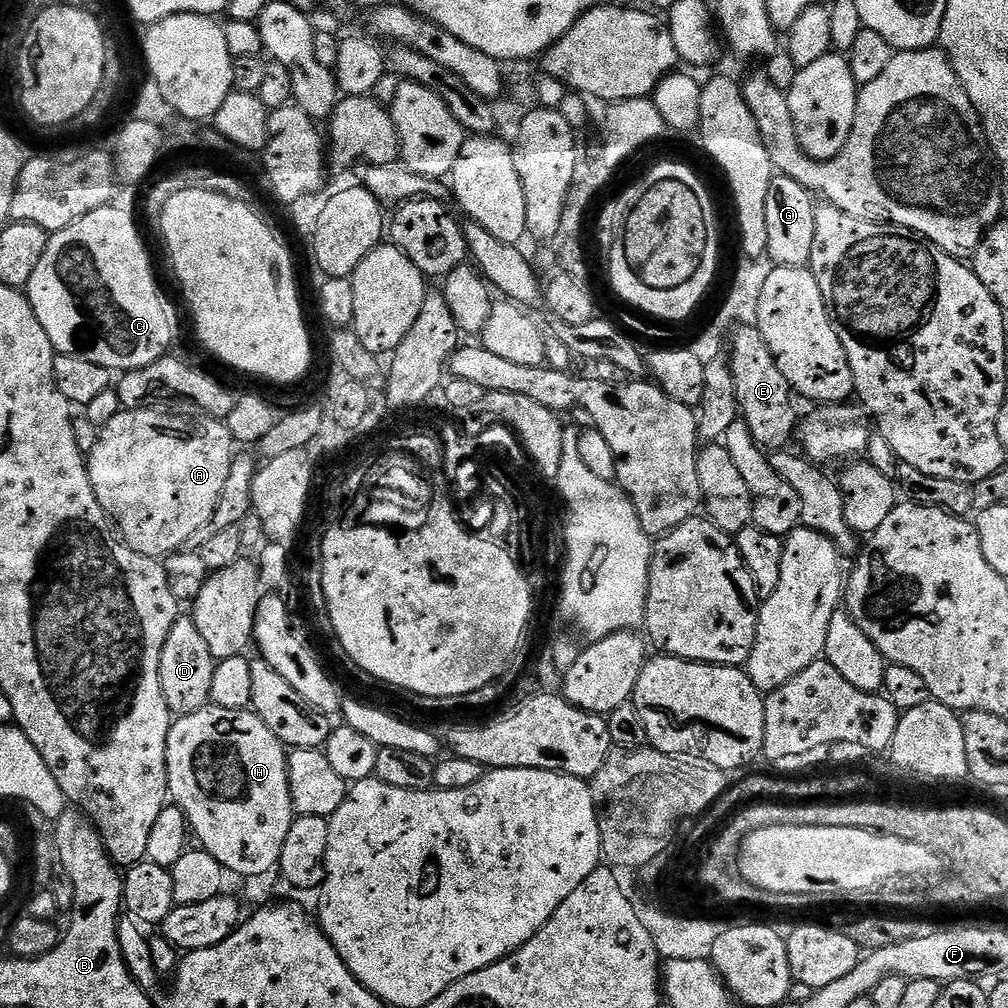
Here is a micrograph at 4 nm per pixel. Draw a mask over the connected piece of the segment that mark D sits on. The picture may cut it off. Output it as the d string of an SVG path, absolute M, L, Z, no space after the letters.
M181 615L174 622L170 634L166 634L166 646L162 646L162 662L158 666L162 698L166 698L166 706L172 711L173 717L194 714L209 707L212 699L210 685L214 682L217 663L210 654L210 646L206 646L206 638L202 638L202 633L191 615Z

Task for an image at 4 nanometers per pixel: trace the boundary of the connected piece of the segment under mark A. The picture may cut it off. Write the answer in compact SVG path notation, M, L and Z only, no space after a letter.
M133 408L131 410L121 410L116 416L110 418L103 427L99 429L96 444L87 453L88 477L94 486L94 494L102 506L104 513L118 529L119 535L125 544L128 544L138 554L151 556L153 558L163 558L172 552L181 551L187 545L188 540L198 530L202 530L214 518L214 510L222 498L222 486L226 482L226 477L230 475L230 466L234 455L234 441L227 423L223 419L213 418L203 414L192 416L175 416L172 410L157 410L155 408Z

